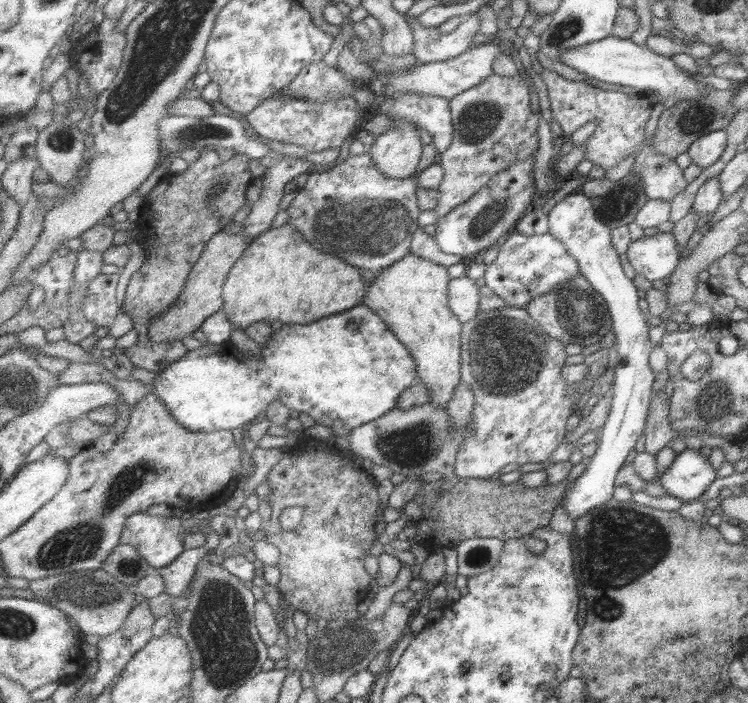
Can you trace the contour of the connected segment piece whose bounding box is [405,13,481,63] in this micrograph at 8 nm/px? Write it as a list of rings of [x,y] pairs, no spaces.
[[[471,13],[454,32],[449,35],[439,33],[439,28],[425,28],[419,22],[419,16],[406,15],[407,21],[413,27],[415,34],[415,56],[417,62],[443,62],[457,58],[473,47],[475,36],[480,34],[481,18],[477,13]]]

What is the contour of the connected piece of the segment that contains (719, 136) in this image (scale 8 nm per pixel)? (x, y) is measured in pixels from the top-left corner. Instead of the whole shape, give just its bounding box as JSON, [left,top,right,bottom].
[687,129,725,169]

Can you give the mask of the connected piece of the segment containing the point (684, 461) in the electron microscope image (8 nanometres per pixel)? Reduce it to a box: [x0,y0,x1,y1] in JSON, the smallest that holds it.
[657,449,717,501]

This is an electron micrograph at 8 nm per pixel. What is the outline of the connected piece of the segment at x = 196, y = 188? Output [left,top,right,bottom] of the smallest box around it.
[120,148,254,374]

